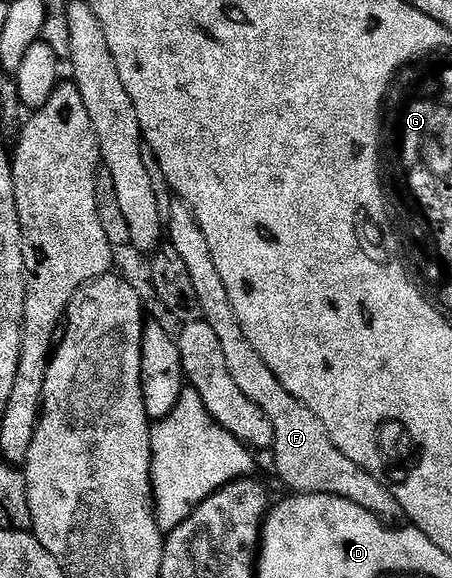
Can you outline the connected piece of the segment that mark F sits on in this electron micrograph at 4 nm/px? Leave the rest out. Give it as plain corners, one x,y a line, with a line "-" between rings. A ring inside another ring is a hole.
172,199
166,205
166,237
174,251
182,255
186,271
190,271
190,283
194,283
194,295
198,295
201,318
210,323
211,330
222,343
226,371
230,371
235,392
239,396
241,393
246,400
253,401
260,408
259,412
272,424
270,450
272,449
272,457
276,460
277,475
292,488
289,490
293,494
338,495
342,499
350,499
350,503
358,503
358,507
370,511
376,517
388,519
392,509
394,513
391,491
378,479
374,479
374,475
358,467
358,463
346,459
346,455
342,455
338,447
334,447
319,419
301,401
294,399
294,395
290,395
286,387
278,383
270,367
262,363
258,351
254,351
254,347
250,347
250,343
242,335
242,327
224,294
222,279
218,279
218,271
209,255
200,225
196,222
193,210
179,199

